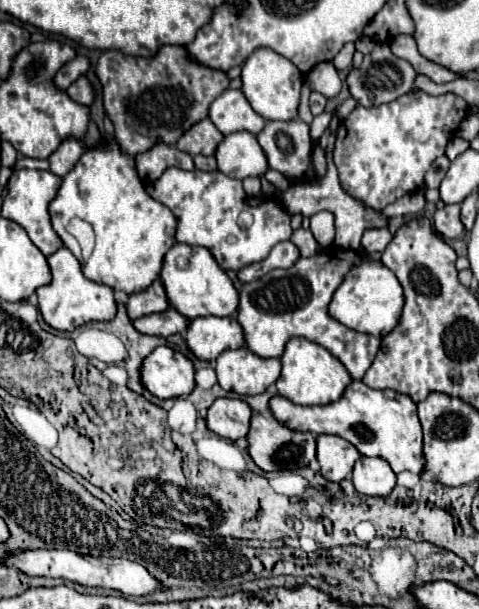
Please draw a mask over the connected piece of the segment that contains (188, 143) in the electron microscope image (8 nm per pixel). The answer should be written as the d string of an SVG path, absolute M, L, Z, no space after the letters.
M202 119L198 125L194 125L194 129L186 131L180 141L176 143L176 147L184 153L190 155L214 155L216 147L222 143L224 135L214 127L214 123L210 119Z

